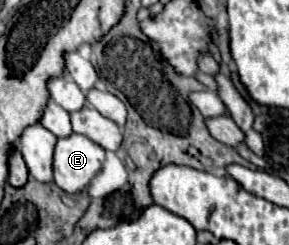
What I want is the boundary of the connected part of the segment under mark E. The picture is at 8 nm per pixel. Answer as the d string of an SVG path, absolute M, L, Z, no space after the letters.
M71 134L69 138L59 138L55 146L53 174L55 184L67 194L79 194L85 190L101 170L105 162L105 150L93 140Z

